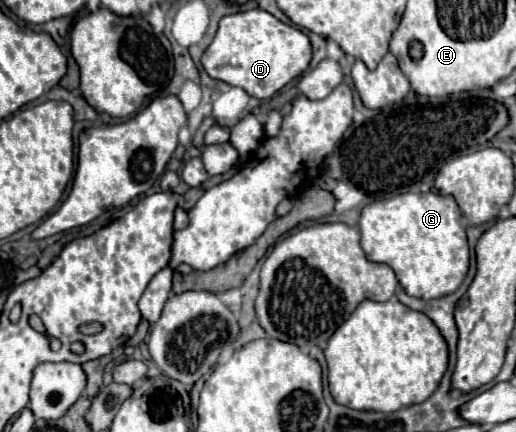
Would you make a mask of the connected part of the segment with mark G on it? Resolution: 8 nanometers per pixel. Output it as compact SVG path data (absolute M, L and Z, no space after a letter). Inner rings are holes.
M407 192L387 200L367 204L361 212L359 230L361 230L361 246L367 252L369 260L391 266L395 270L397 280L401 282L401 286L405 288L409 296L423 298L423 300L447 296L455 292L467 276L467 270L469 270L467 234L463 226L463 214L453 196L443 196L435 192L427 192L427 194Z

